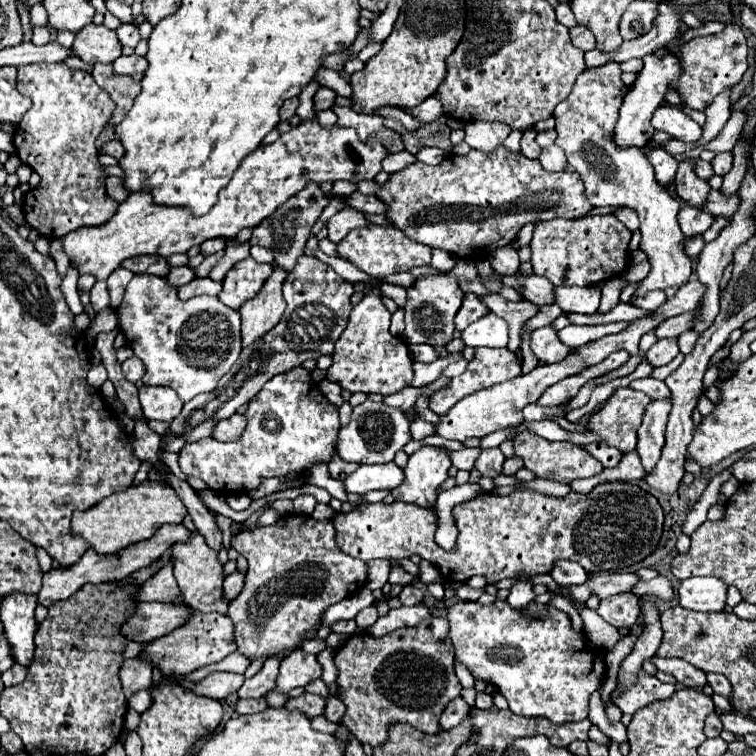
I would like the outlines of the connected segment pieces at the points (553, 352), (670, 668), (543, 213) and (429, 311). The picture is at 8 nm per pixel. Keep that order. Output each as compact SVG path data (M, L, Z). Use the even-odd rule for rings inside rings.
M547 325L531 333L531 351L541 363L557 363L563 361L563 357L567 357L571 349L563 345L557 339L557 331L551 325Z
M651 657L651 663L663 671L663 673L669 673L677 679L677 683L683 683L685 687L703 687L707 681L705 681L705 673L697 667L693 667L691 663L679 659L679 657Z
M499 147L495 153L489 155L475 149L471 149L467 155L449 155L435 167L415 161L397 173L391 173L389 181L379 189L377 197L389 205L387 217L409 239L425 243L429 247L447 249L461 259L491 257L499 247L509 245L517 231L527 223L557 217L579 219L593 209L585 195L579 173L545 171L539 159L527 159L521 153L509 153L505 147Z
M453 271L449 273L435 273L429 277L419 277L409 289L407 289L407 303L405 303L405 331L403 339L407 343L429 343L435 345L439 351L439 357L445 357L447 351L443 347L453 339L453 319L455 313L461 307L463 291L457 283L457 275Z

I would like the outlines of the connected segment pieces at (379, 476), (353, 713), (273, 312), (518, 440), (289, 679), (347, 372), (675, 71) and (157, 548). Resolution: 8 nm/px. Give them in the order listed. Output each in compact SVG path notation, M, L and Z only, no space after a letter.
M393 461L383 465L359 465L355 473L351 473L343 483L349 493L363 495L373 489L395 489L405 481L403 467L395 465Z
M429 617L417 627L391 631L383 637L373 637L369 631L353 633L335 651L333 661L339 669L337 697L347 707L341 723L355 739L371 747L387 741L393 723L409 723L429 735L441 733L441 713L461 693L461 683L453 669L447 621L441 617Z
M275 267L271 277L265 281L263 289L259 291L259 297L255 297L255 301L247 301L247 305L243 305L243 309L239 309L243 347L255 343L269 329L273 329L279 323L279 319L285 311L285 301L281 295L285 277L287 275L283 275L283 271L279 267Z
M521 431L513 437L513 449L515 449L515 457L521 457L523 467L529 469L531 473L535 473L535 477L551 479L551 481L559 481L559 483L567 483L567 485L575 479L593 477L593 475L601 473L601 469L603 469L603 465L585 449L581 449L569 441L553 443L535 433L529 433L529 431Z
M293 651L287 659L281 661L275 689L271 689L263 699L269 707L285 707L287 695L295 687L305 687L321 675L321 665L315 655L305 655L303 651Z
M371 291L359 305L353 307L349 323L335 343L333 365L327 369L327 379L351 393L381 393L393 395L403 391L413 379L413 359L407 343L389 331L391 313L381 303L379 291Z
M669 49L663 57L657 57L655 53L649 53L647 57L643 57L643 63L645 65L643 65L641 73L637 75L637 81L633 83L633 87L625 95L625 101L619 109L619 121L617 121L617 127L615 127L617 145L639 145L639 147L643 147L653 137L655 129L651 127L651 115L661 103L665 103L665 95L673 89L673 83L681 75L679 59Z
M165 523L165 525L161 525L161 527L157 529L157 533L155 533L151 539L139 541L139 543L135 543L135 545L129 545L129 547L121 549L119 553L97 555L93 549L87 549L87 551L83 553L83 557L79 559L77 565L71 565L71 567L67 567L67 569L51 569L51 571L47 571L47 573L43 575L43 587L41 587L39 595L37 595L37 597L39 597L39 603L45 605L45 607L49 607L51 603L55 603L55 601L59 601L59 599L71 597L71 595L73 595L77 589L81 589L81 585L85 585L85 583L103 583L103 581L119 581L119 579L125 579L127 575L131 575L131 573L135 573L135 571L139 571L139 569L149 567L149 565L151 565L153 561L157 561L173 543L177 543L177 541L189 541L193 535L195 535L195 533L189 531L189 529L187 529L185 525L181 525L181 523L177 523L177 525Z

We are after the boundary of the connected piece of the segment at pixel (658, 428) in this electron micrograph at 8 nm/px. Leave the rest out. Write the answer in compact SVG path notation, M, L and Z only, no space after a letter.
M653 401L647 407L647 413L643 417L643 425L639 427L637 453L639 453L641 463L645 467L643 479L655 469L655 465L657 465L659 457L661 457L661 449L665 445L663 433L665 433L669 411L671 411L669 401Z

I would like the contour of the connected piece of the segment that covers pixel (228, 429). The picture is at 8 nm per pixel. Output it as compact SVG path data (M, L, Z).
M235 413L229 419L223 419L223 421L219 421L219 425L215 425L213 439L217 439L217 441L237 441L243 435L245 427L247 427L247 417L241 415L241 413Z

